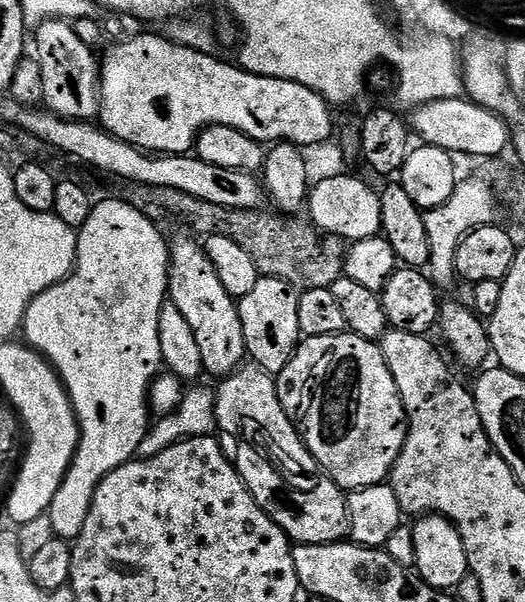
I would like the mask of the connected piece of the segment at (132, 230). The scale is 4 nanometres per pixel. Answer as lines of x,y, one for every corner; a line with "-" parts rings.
113,196
106,202
98,201
94,205
91,216
87,216
87,224
83,224
77,231
77,262
73,265
73,271
68,278
64,278
59,284
47,288
25,309
25,320
23,323
24,341
32,349
36,350
61,378
65,385
65,390
69,394
69,399
73,405
73,412
77,415
77,429
79,437
77,440
77,455
73,457
73,463
69,466
69,471
65,473
65,478
59,484
59,492
51,500
47,511
49,526
54,535
66,540
76,540
83,532
83,524
87,524
87,512
91,508
91,500
99,488
101,481
115,468
123,464
134,461
137,458
139,444
143,444
143,436
147,436
151,425
151,407
149,404
149,387
153,385
153,379
158,377
163,370
163,359
161,356
161,337
159,336
159,320
161,319
161,308
166,305
169,293
169,248
170,243
165,242
161,235
161,230
157,227
158,223
152,218
148,218
141,212
137,212
131,204
121,201
120,197

